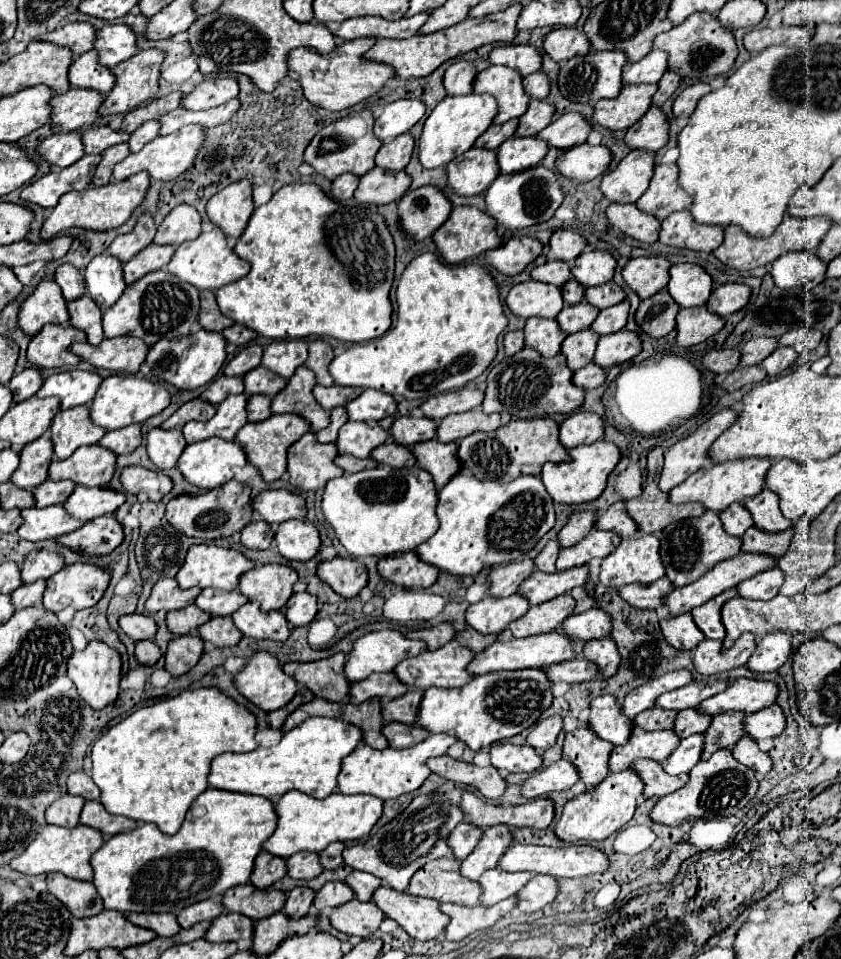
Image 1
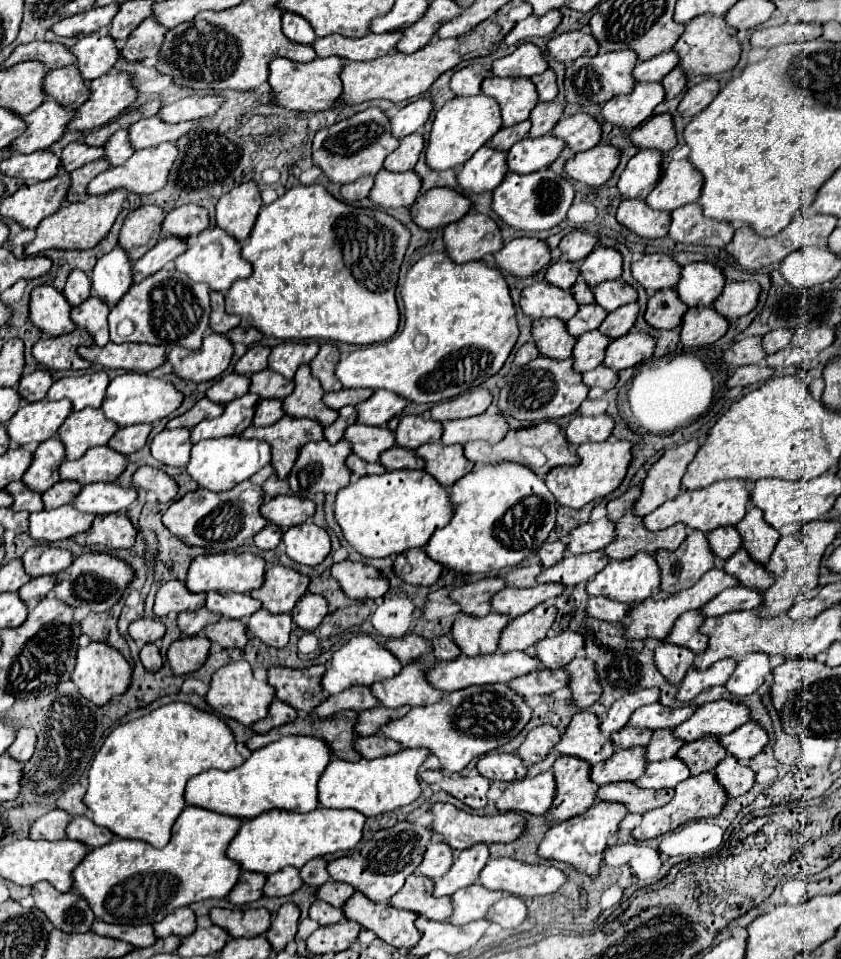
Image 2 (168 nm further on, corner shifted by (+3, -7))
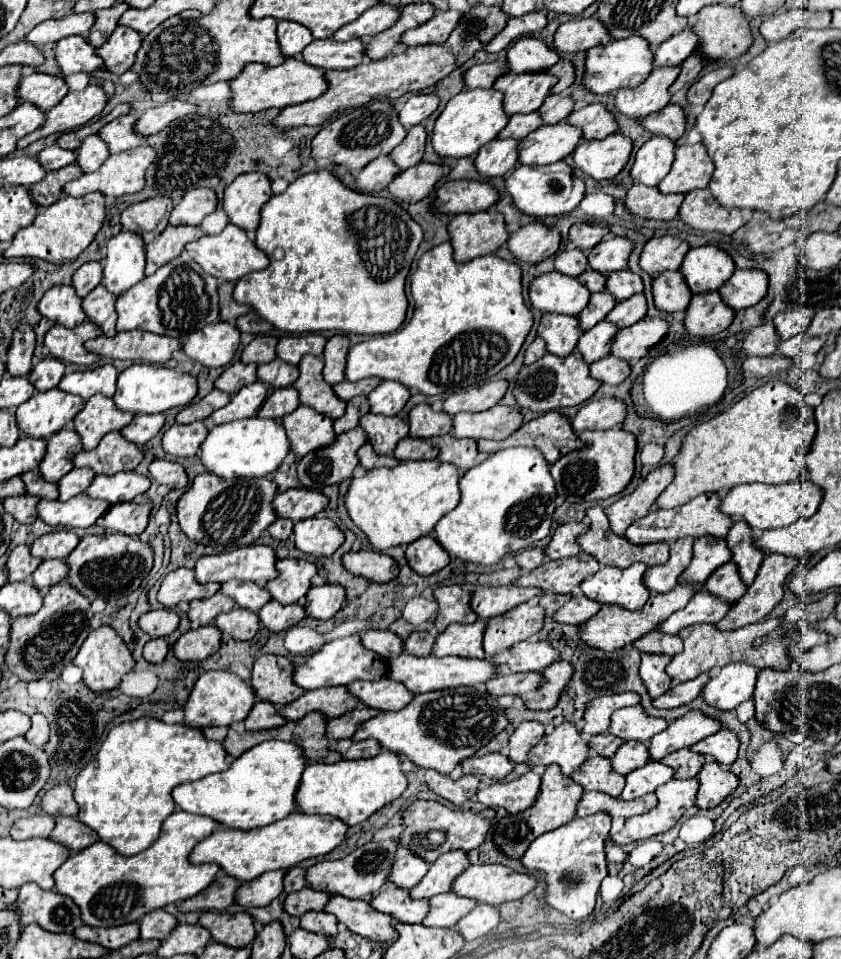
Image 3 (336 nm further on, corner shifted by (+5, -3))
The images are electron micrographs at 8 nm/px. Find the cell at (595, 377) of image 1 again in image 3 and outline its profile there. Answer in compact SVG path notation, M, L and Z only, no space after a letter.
M606 356L594 364L590 364L590 376L602 380L606 384L620 384L630 376L630 364L616 356Z

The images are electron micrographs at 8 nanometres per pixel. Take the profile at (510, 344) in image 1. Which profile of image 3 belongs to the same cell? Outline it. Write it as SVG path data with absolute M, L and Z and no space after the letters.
M538 336L538 338L526 348L526 352L524 352L524 364L528 366L528 364L536 362L538 358L542 358L544 354L546 354L546 344L544 344L544 340Z

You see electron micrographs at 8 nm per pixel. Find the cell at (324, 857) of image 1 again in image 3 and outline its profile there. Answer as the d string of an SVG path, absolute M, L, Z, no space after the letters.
M290 868L288 872L286 872L286 876L284 876L284 892L286 894L290 894L290 892L298 892L298 890L302 890L304 888L304 872L306 870L302 870L302 868Z

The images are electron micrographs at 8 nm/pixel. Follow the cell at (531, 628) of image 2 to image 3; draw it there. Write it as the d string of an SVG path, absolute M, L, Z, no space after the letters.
M526 602L510 612L494 616L486 622L484 630L484 652L486 656L500 654L510 646L532 638L540 632L544 622L544 608L536 602Z

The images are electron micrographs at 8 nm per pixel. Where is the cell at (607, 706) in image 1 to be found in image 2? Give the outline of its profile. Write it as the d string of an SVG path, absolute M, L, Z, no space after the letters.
M588 710L572 716L572 722L568 724L566 734L556 750L566 756L578 756L590 764L602 762L614 754L610 740L604 740L604 734L600 730L600 718Z

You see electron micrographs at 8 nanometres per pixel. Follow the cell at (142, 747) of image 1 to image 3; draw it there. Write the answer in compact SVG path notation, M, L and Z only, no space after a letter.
M138 718L114 726L98 754L86 764L86 768L76 776L74 782L74 800L80 806L78 820L92 828L98 838L122 856L132 856L146 850L160 834L162 822L174 812L174 800L170 796L172 788L180 782L194 782L208 774L228 770L228 754L224 752L222 742L210 742L196 728L184 728L184 724L164 724L156 718Z

